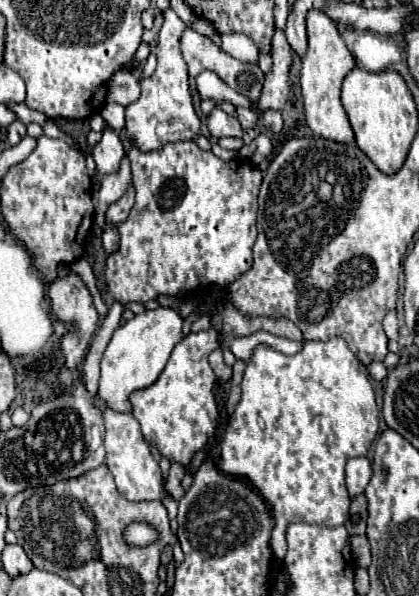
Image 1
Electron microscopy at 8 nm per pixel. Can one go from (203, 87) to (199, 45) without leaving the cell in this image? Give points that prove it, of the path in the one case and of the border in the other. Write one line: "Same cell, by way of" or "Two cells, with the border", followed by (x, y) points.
Two cells, with the border (196, 77), (202, 70), (213, 70), (230, 88), (238, 92), (241, 98)

